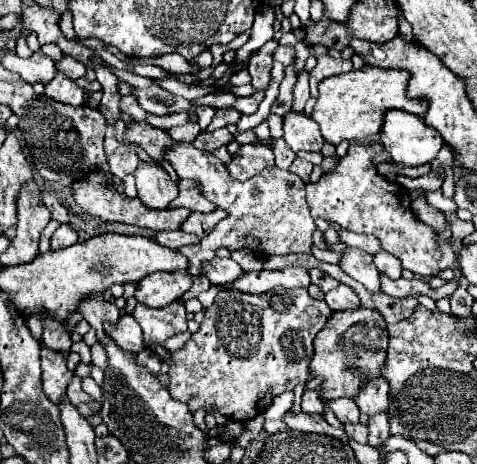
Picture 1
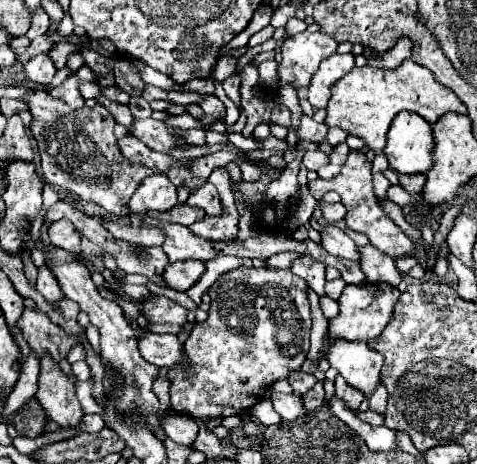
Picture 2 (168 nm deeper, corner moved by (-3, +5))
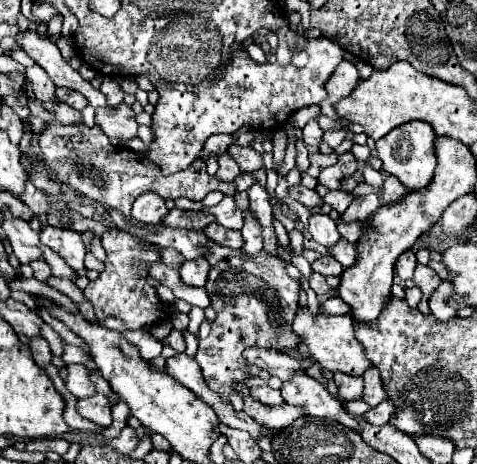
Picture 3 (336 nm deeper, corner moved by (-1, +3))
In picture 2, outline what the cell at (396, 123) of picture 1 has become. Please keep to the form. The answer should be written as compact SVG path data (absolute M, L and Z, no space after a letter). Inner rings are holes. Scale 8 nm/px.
M402 112L394 118L384 148L390 168L400 174L428 172L432 166L432 148L434 134L426 120L414 112Z

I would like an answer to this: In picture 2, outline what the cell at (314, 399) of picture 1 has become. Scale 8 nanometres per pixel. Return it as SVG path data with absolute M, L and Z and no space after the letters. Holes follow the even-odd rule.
M298 370L298 372L292 372L288 380L290 380L294 392L300 394L300 396L304 396L304 394L316 384L316 378L314 378L312 374L304 374L304 372L300 372L300 370Z

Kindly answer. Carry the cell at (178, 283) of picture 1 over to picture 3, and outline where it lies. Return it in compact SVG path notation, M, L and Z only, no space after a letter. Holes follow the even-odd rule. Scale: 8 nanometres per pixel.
M196 258L196 260L186 260L180 266L180 278L188 286L204 286L208 280L210 264L206 258Z

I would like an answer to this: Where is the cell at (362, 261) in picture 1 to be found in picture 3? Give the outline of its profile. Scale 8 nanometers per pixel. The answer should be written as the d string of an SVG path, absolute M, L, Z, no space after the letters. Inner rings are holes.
M312 214L310 222L308 222L308 232L312 234L312 238L322 244L322 246L334 246L340 238L338 230L336 230L336 222L328 216L328 214Z

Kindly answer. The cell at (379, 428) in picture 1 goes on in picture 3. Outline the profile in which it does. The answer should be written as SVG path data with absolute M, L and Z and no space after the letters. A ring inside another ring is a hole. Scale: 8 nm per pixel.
M370 366L368 372L364 372L364 391L362 400L370 406L376 406L378 402L382 402L386 398L386 390L384 390L384 384L382 384L382 378L380 378L380 372Z

